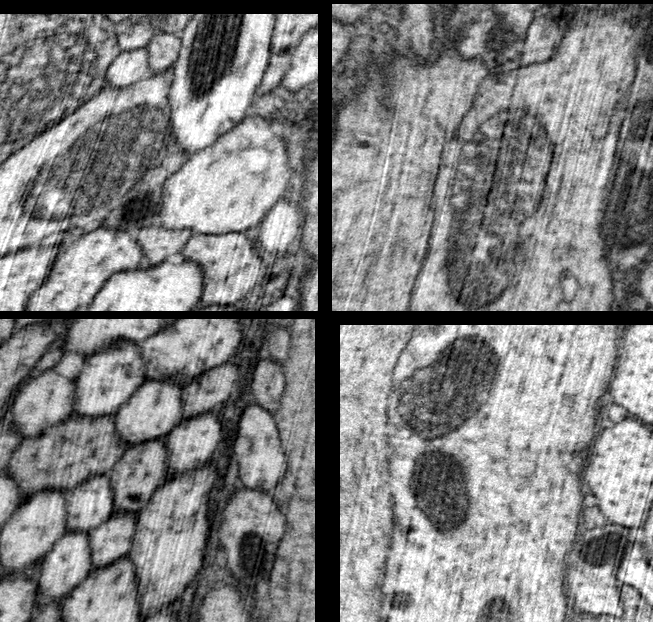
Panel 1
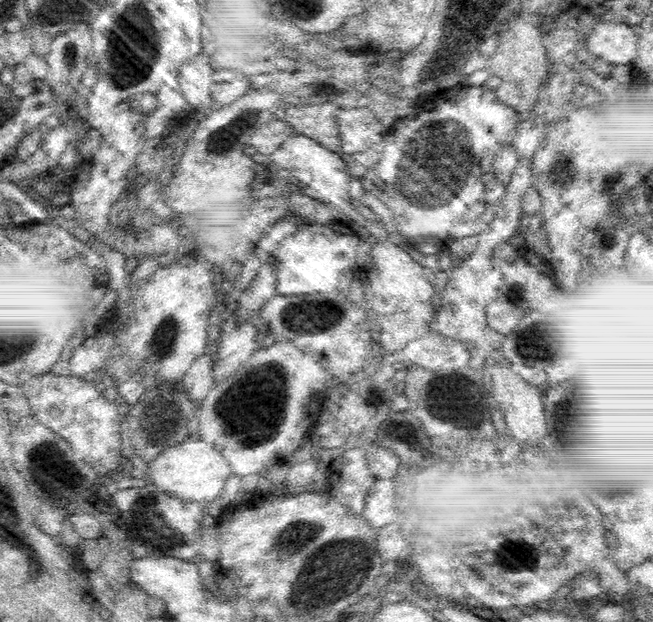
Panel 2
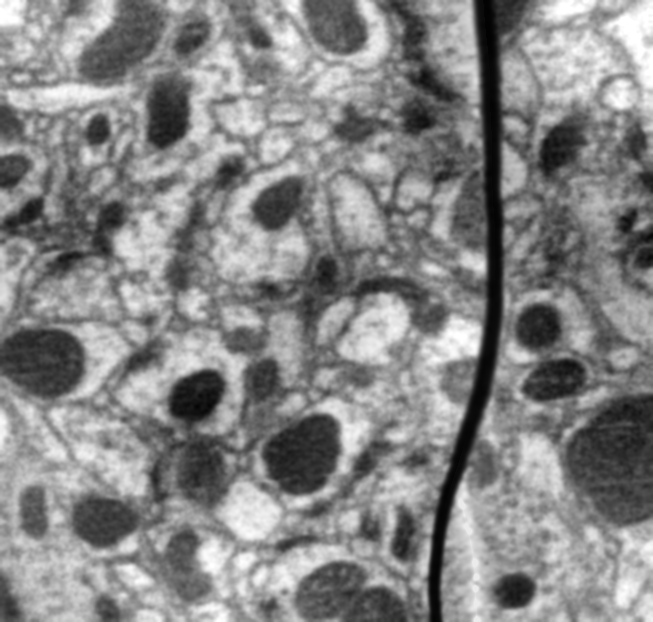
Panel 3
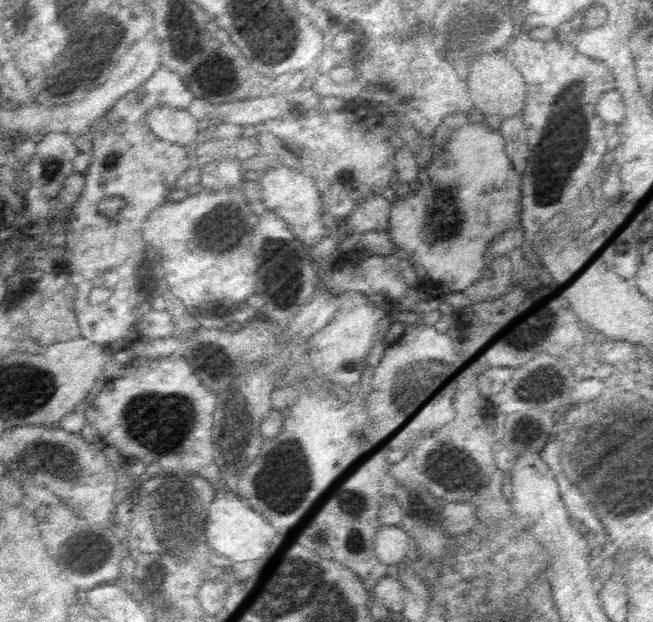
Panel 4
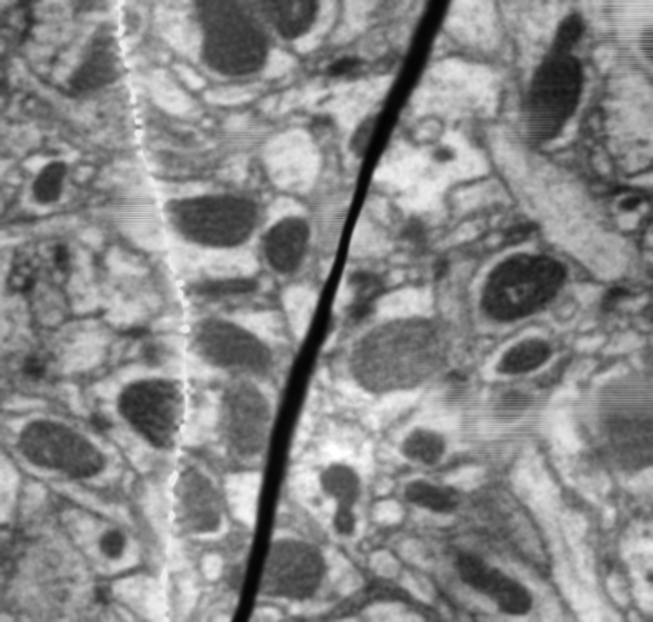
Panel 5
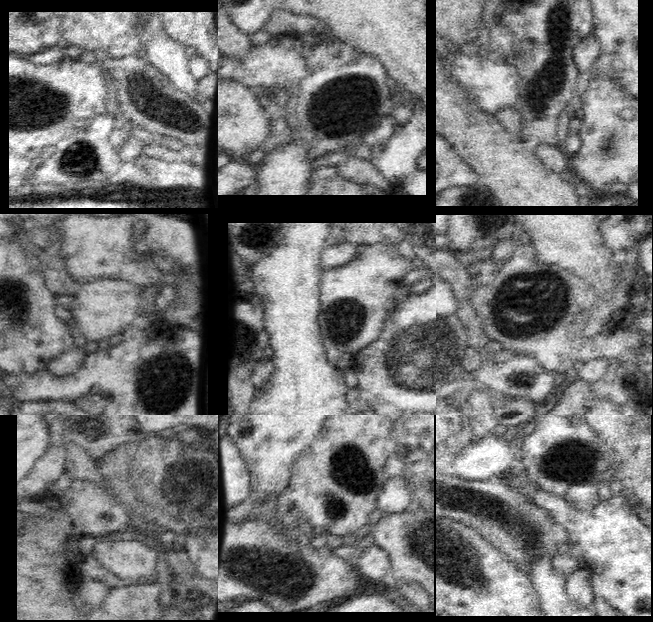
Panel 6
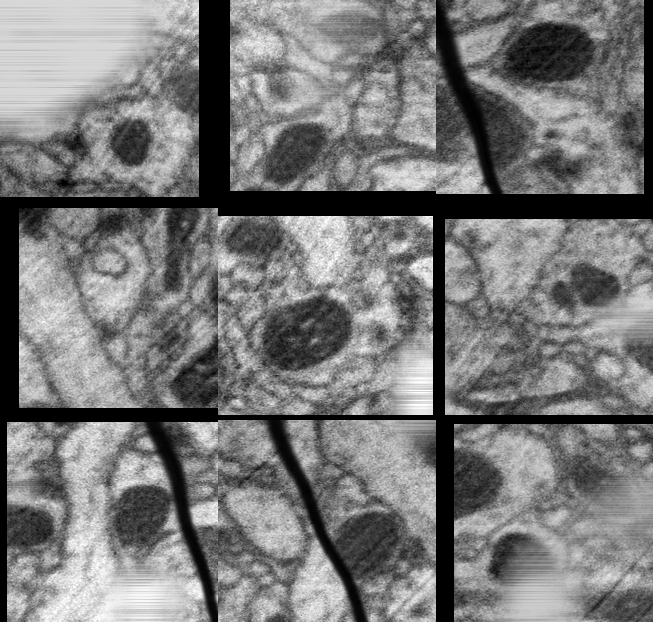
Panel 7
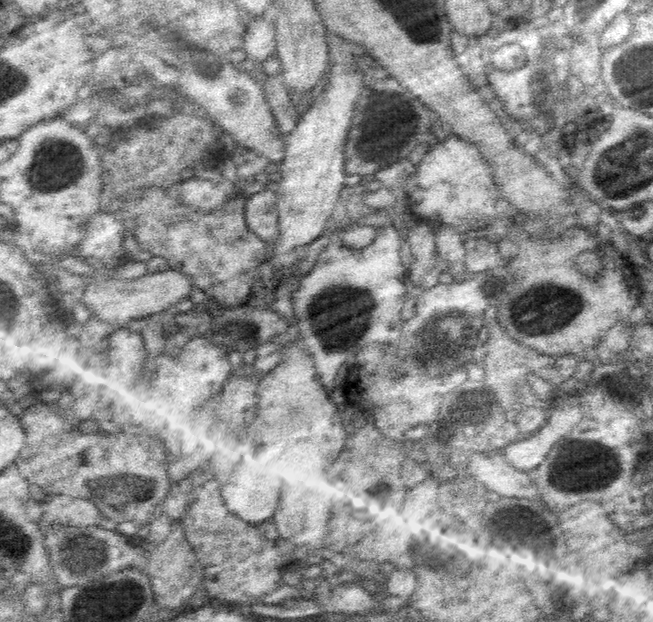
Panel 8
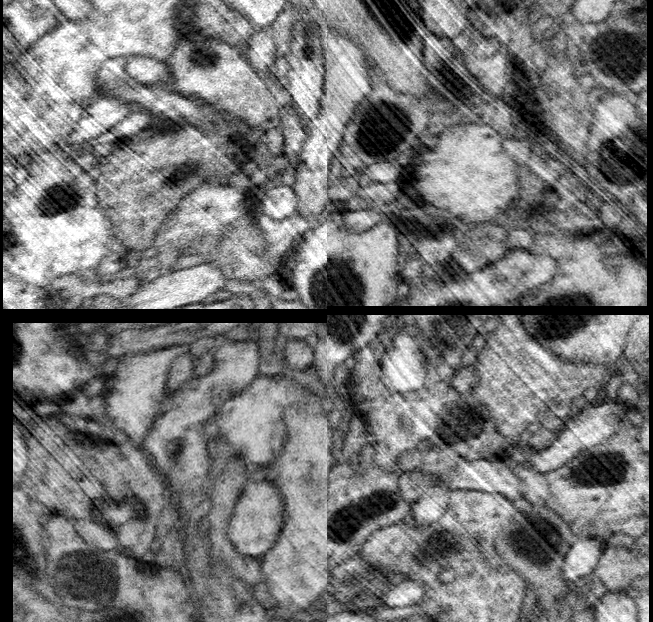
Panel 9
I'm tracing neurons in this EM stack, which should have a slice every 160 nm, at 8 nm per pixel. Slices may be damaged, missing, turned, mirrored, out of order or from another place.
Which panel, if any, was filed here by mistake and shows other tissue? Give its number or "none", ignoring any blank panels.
1

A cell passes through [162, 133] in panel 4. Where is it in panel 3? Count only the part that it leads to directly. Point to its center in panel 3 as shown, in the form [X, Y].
[246, 118]

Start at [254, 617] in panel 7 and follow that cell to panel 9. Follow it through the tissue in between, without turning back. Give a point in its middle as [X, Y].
[280, 203]

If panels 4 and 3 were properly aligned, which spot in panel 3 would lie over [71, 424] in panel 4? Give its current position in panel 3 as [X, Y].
[101, 404]

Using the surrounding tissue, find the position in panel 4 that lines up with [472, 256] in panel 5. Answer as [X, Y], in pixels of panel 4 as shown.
[498, 313]

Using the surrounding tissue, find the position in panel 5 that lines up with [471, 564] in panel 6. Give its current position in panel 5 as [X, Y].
[494, 578]

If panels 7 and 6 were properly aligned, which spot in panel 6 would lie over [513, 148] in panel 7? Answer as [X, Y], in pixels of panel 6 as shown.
[543, 556]

